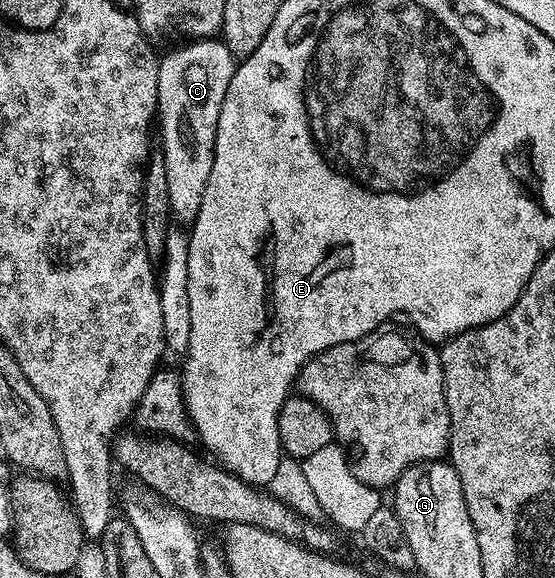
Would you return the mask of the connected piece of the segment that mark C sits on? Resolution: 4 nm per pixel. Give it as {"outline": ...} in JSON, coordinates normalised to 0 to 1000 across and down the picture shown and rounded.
{"outline":[[[396,66],[359,67],[319,78],[314,88],[288,97],[283,111],[283,197],[281,211],[290,213],[290,261],[286,273],[297,280],[301,303],[301,341],[305,370],[332,389],[344,389],[359,369],[366,348],[366,327],[384,284],[387,230],[395,216],[395,189],[402,189],[402,168],[409,168],[409,147],[416,147],[423,104]]]}

